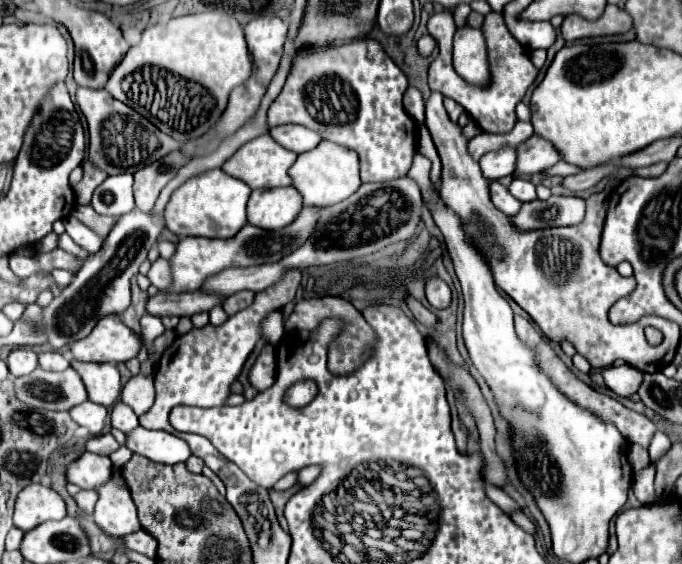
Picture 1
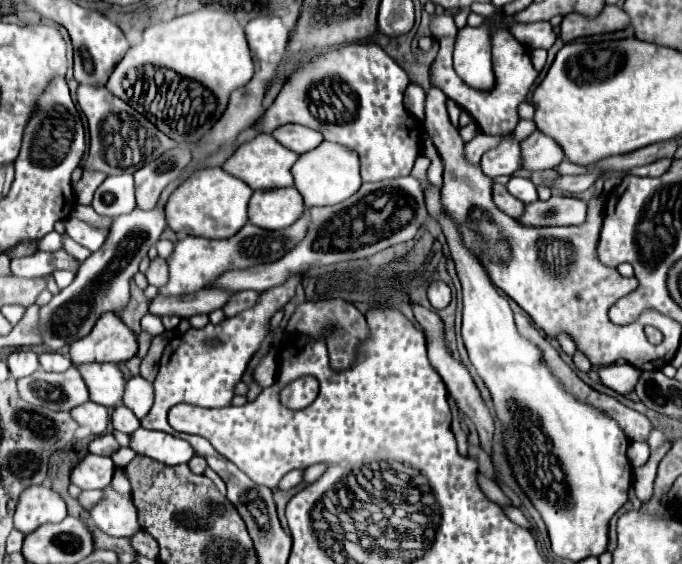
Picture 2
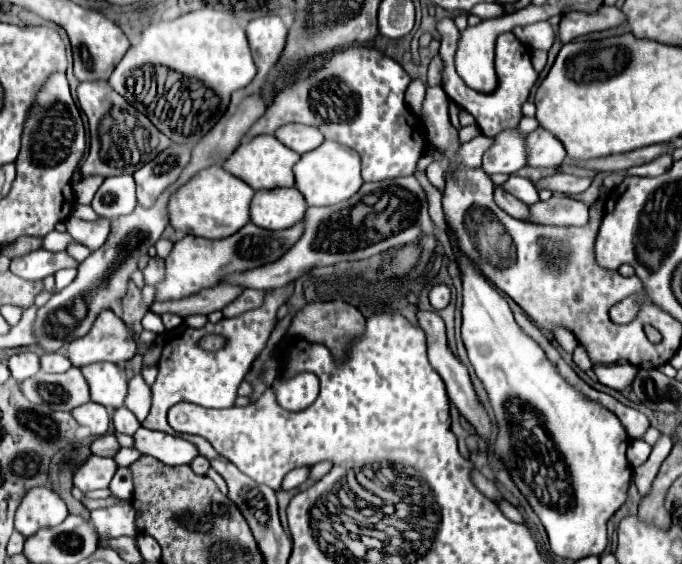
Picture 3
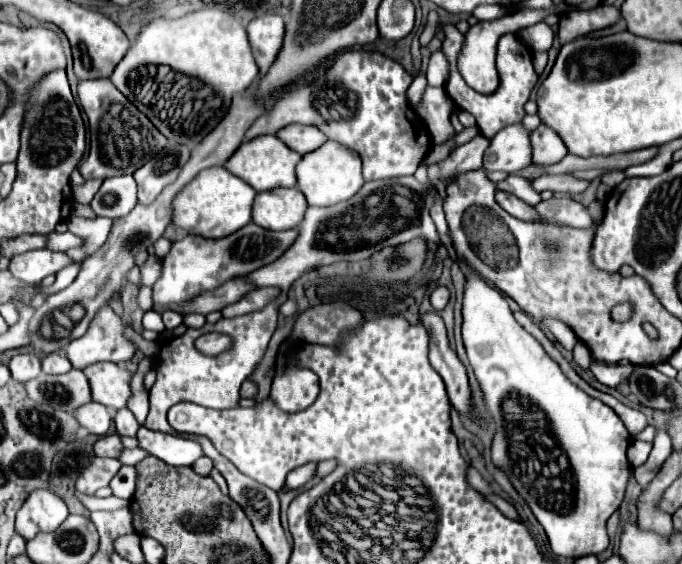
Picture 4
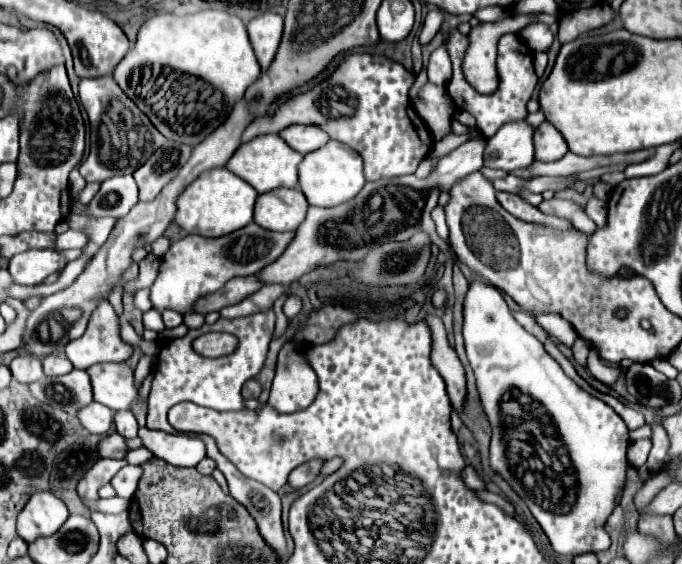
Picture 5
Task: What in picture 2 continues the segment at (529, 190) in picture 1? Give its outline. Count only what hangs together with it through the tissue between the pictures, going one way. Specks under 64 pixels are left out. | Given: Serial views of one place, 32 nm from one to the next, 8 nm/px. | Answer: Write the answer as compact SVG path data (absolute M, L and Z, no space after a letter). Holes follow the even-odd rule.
M512 176L506 184L508 192L512 196L516 196L518 200L522 200L524 204L530 204L530 202L536 202L538 196L536 196L536 186L532 184L532 180L528 178L520 178L520 176Z

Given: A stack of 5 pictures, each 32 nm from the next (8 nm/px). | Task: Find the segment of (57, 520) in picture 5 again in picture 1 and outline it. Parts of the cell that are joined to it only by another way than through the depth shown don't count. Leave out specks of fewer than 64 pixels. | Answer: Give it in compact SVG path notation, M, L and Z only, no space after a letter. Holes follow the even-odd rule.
M42 484L26 486L16 500L14 526L22 532L30 532L48 520L62 520L66 516L66 504L58 492Z

